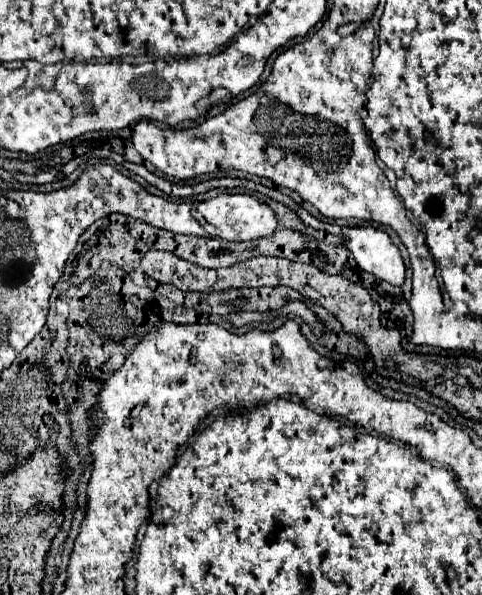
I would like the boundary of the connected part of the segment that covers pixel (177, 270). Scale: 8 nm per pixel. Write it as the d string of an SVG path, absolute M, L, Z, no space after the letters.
M147 251L141 257L141 269L147 277L175 285L181 291L189 291L189 263L181 261L175 253Z

